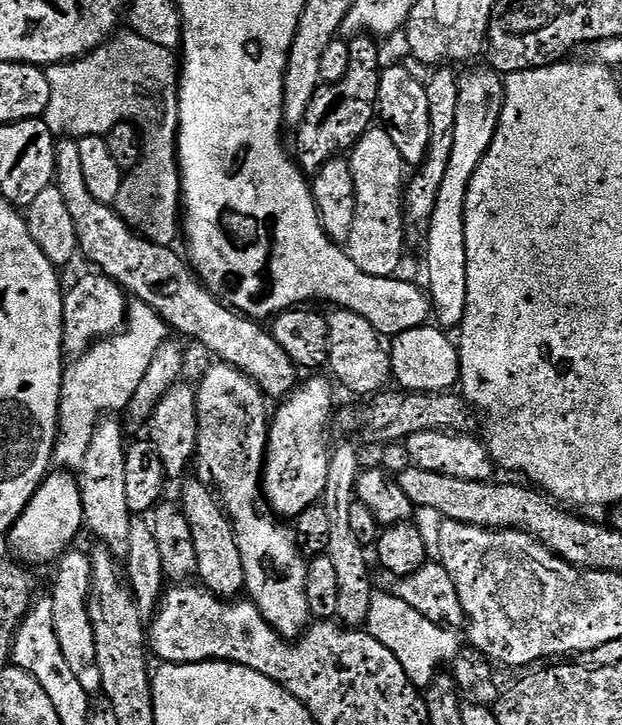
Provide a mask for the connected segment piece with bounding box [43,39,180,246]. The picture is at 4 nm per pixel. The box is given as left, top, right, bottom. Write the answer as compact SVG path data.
M135 41L144 60L127 61L108 57L104 63L89 66L87 59L49 65L50 102L44 119L55 136L76 140L88 136L106 136L114 126L135 120L142 133L140 165L125 175L114 207L133 232L154 244L175 245L178 240L178 197L180 165L176 163L176 131L178 130L178 60L173 49L154 46L154 42Z

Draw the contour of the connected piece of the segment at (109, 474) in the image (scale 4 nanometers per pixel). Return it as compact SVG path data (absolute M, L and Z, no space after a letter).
M101 421L91 440L90 450L87 451L84 465L80 469L80 483L85 525L106 542L105 547L113 557L122 560L122 557L127 557L131 553L129 538L134 519L126 498L128 442L124 440L121 426L110 421Z

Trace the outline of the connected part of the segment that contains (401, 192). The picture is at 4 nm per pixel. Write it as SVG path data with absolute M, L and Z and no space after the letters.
M373 126L351 145L350 163L356 187L354 226L346 251L366 274L395 277L396 267L404 256L404 228L406 229L405 189L406 165L398 146L383 126Z

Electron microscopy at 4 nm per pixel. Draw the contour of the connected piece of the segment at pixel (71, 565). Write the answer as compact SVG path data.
M75 550L66 552L61 557L62 566L58 570L58 598L60 600L60 614L54 635L63 651L63 656L70 662L71 668L79 674L79 682L90 696L105 685L105 674L97 658L96 631L93 630L90 607L86 602L92 590L92 562L91 557Z

